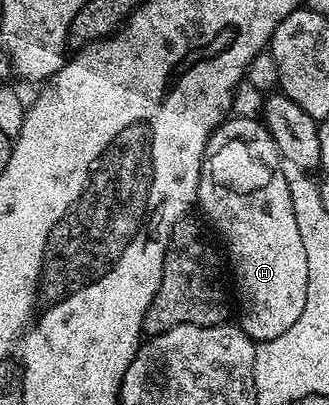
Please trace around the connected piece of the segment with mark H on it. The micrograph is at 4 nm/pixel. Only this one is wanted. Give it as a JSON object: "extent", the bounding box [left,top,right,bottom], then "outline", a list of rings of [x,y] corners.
{"extent":[197,117,309,344],"outline":[[[228,117],[227,121],[222,122],[207,137],[207,147],[204,150],[201,174],[199,176],[197,206],[198,209],[203,209],[204,216],[215,225],[216,232],[223,237],[223,242],[227,245],[227,258],[231,261],[231,270],[235,273],[235,286],[239,289],[239,319],[237,319],[237,325],[256,344],[273,340],[277,336],[281,336],[281,332],[285,332],[288,328],[293,328],[293,323],[297,321],[297,316],[301,316],[301,308],[305,308],[305,296],[309,288],[309,264],[305,260],[305,244],[301,244],[301,232],[297,232],[297,216],[293,216],[293,200],[289,200],[289,188],[292,183],[283,175],[283,169],[285,169],[285,166],[279,157],[279,150],[275,146],[273,136],[263,125],[262,121],[257,118]]]}

